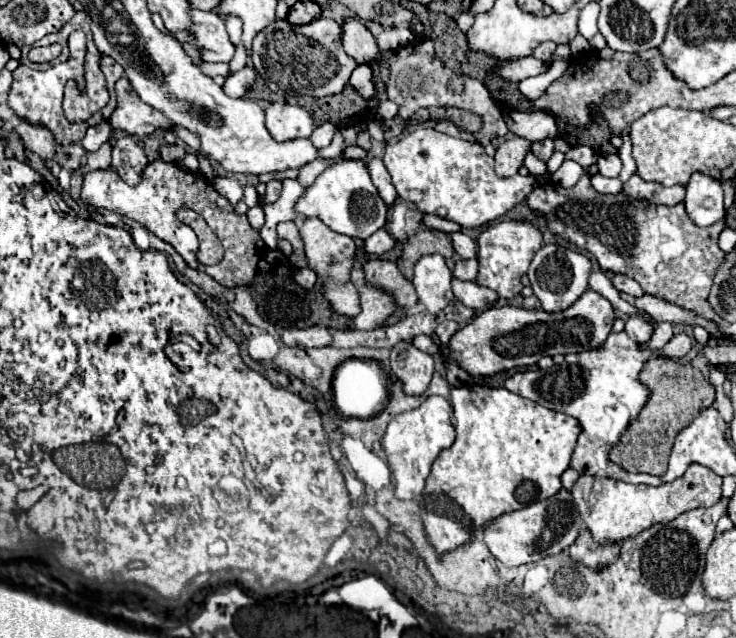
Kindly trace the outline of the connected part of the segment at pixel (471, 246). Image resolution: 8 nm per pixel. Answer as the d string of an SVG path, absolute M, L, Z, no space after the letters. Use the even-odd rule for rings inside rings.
M450 233L452 239L452 247L454 251L462 257L462 259L472 259L476 257L476 243L464 235L464 233Z

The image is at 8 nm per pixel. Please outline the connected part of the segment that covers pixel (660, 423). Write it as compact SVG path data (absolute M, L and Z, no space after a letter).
M662 357L648 359L638 379L642 385L648 387L650 397L642 411L638 413L638 417L620 437L620 441L610 449L608 457L612 463L624 467L630 473L664 475L676 435L684 427L688 427L702 409L714 403L714 387L692 365L678 365L676 361Z

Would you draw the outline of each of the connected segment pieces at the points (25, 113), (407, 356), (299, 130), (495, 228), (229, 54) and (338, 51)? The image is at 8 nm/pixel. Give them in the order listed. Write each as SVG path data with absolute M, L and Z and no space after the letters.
M64 63L50 67L48 71L36 71L30 69L26 65L18 65L18 69L12 73L14 81L10 87L10 95L8 95L8 105L14 109L14 113L34 125L46 127L52 135L54 141L58 145L70 145L70 143L80 143L84 131L86 131L86 123L84 125L74 125L70 121L66 121L64 111L62 111L62 91L64 91L67 82L67 74L64 71Z
M400 341L390 351L390 369L406 395L422 395L434 375L434 359L412 343Z
M272 103L264 113L266 113L266 127L274 137L274 141L310 137L314 131L312 115L304 107L290 103Z
M502 221L498 225L490 225L478 239L478 279L476 283L496 291L502 299L510 299L522 291L522 275L526 275L528 265L534 257L534 253L542 247L542 235L540 231L524 221Z
M190 11L192 27L190 32L194 35L194 45L198 47L204 61L220 63L232 61L234 45L228 39L224 21L214 15L214 11Z
M316 19L308 25L292 25L288 21L274 21L270 27L266 27L266 31L260 31L254 39L252 45L252 61L254 61L254 69L264 77L266 85L270 91L274 93L282 93L286 97L326 97L326 95L336 95L344 89L344 85L350 79L350 73L358 67L358 63L354 63L354 59L350 59L344 53L342 41L342 25L336 23L334 19Z

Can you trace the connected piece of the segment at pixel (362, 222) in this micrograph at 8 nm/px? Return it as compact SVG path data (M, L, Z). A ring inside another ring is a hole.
M338 161L322 175L316 177L316 181L304 189L304 195L296 201L294 211L304 217L318 217L322 219L332 231L348 235L352 239L366 239L374 231L386 225L386 205L382 197L378 195L378 189L374 187L370 173L366 169L364 161ZM370 207L370 209L364 209Z

